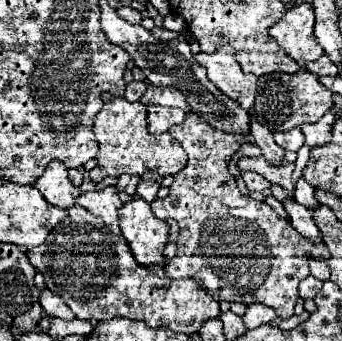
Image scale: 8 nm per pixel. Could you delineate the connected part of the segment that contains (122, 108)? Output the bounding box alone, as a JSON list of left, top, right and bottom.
[89,96,187,182]

